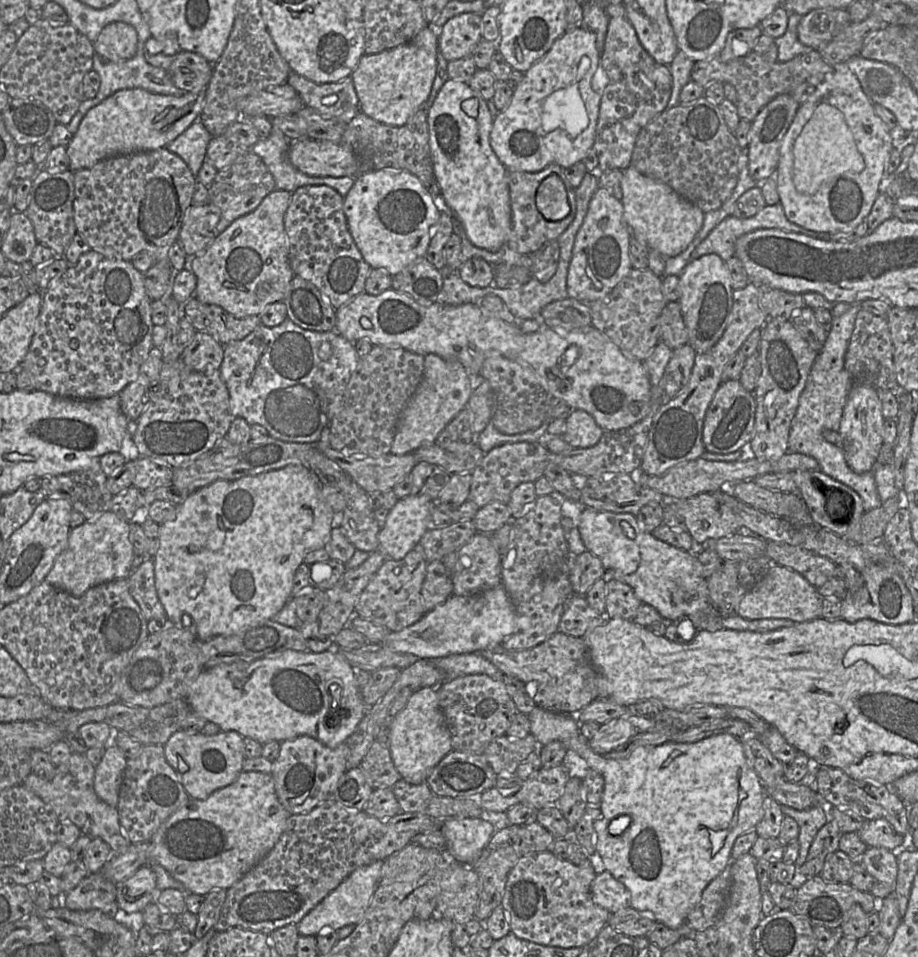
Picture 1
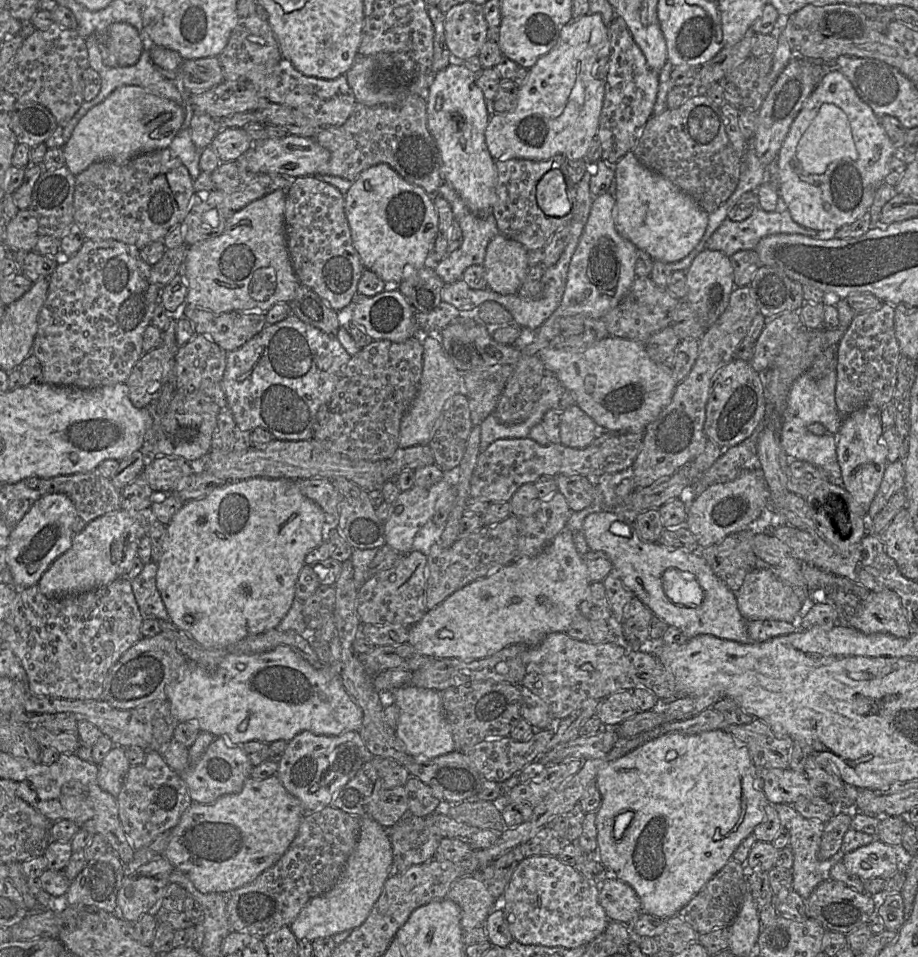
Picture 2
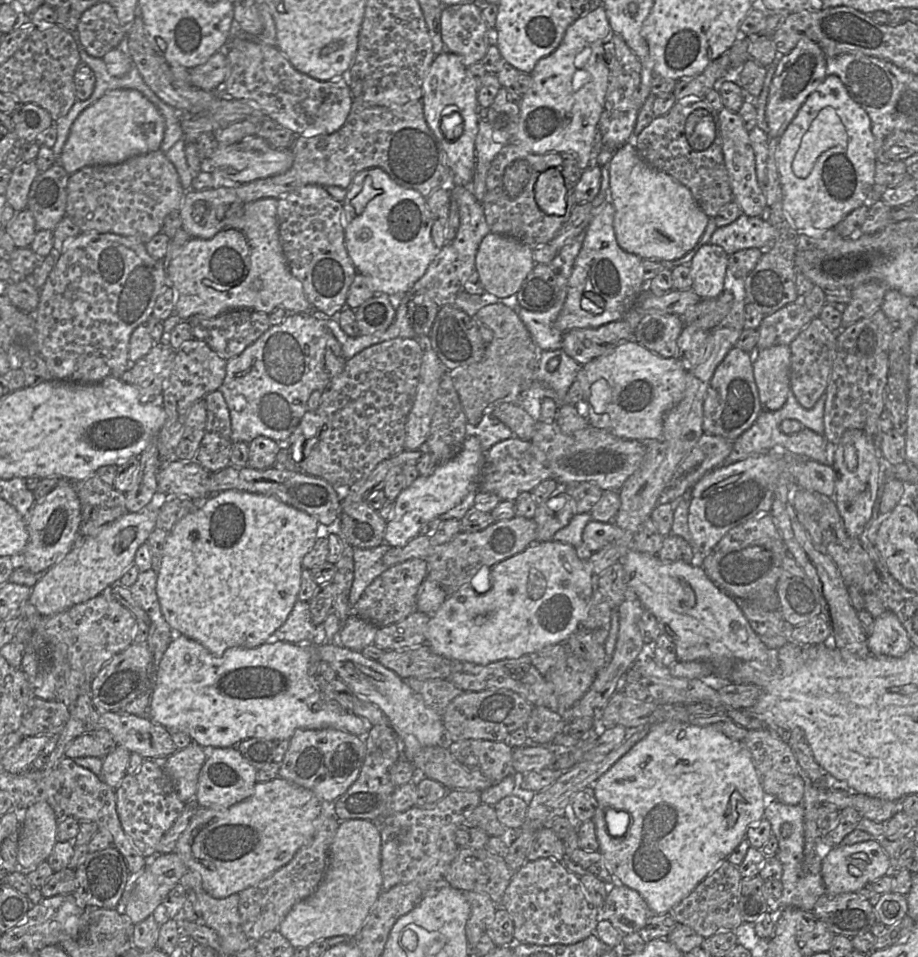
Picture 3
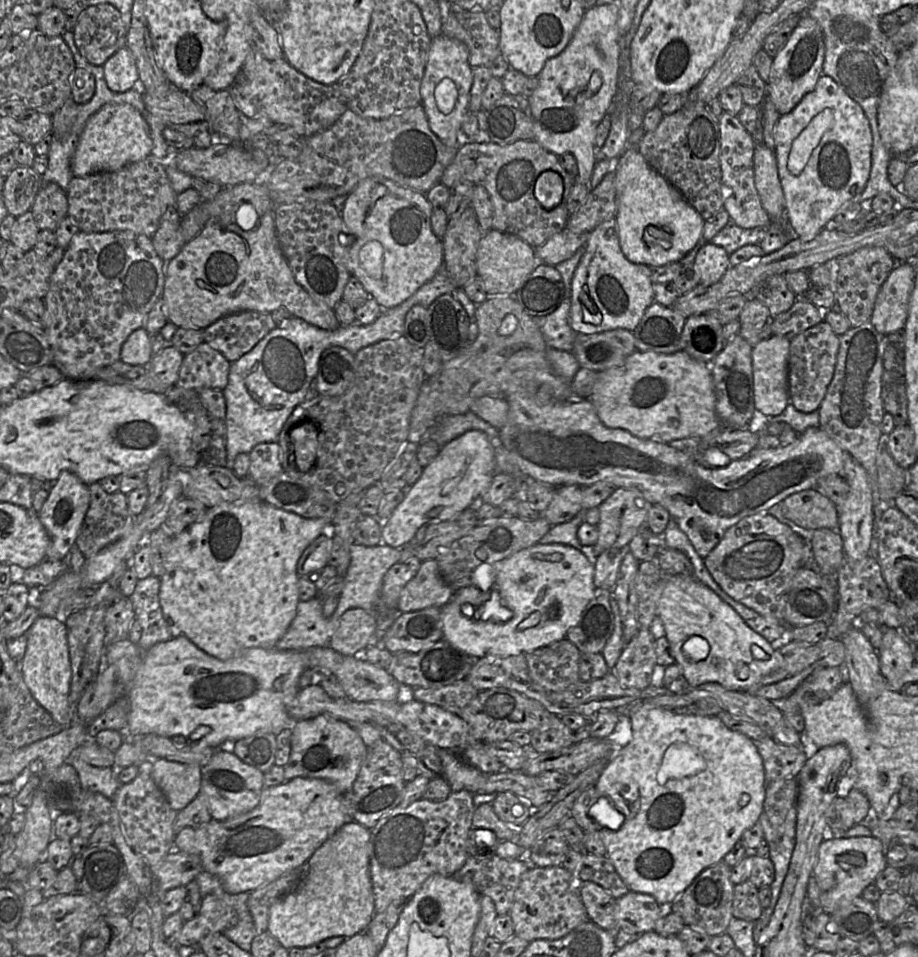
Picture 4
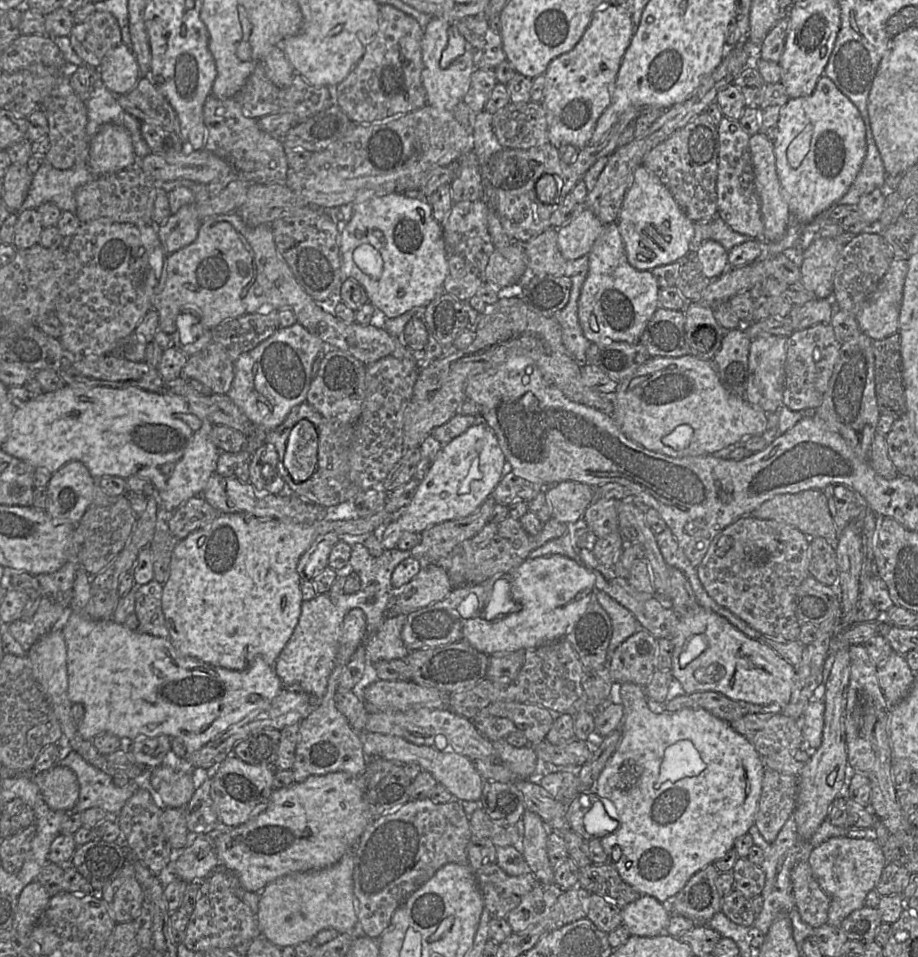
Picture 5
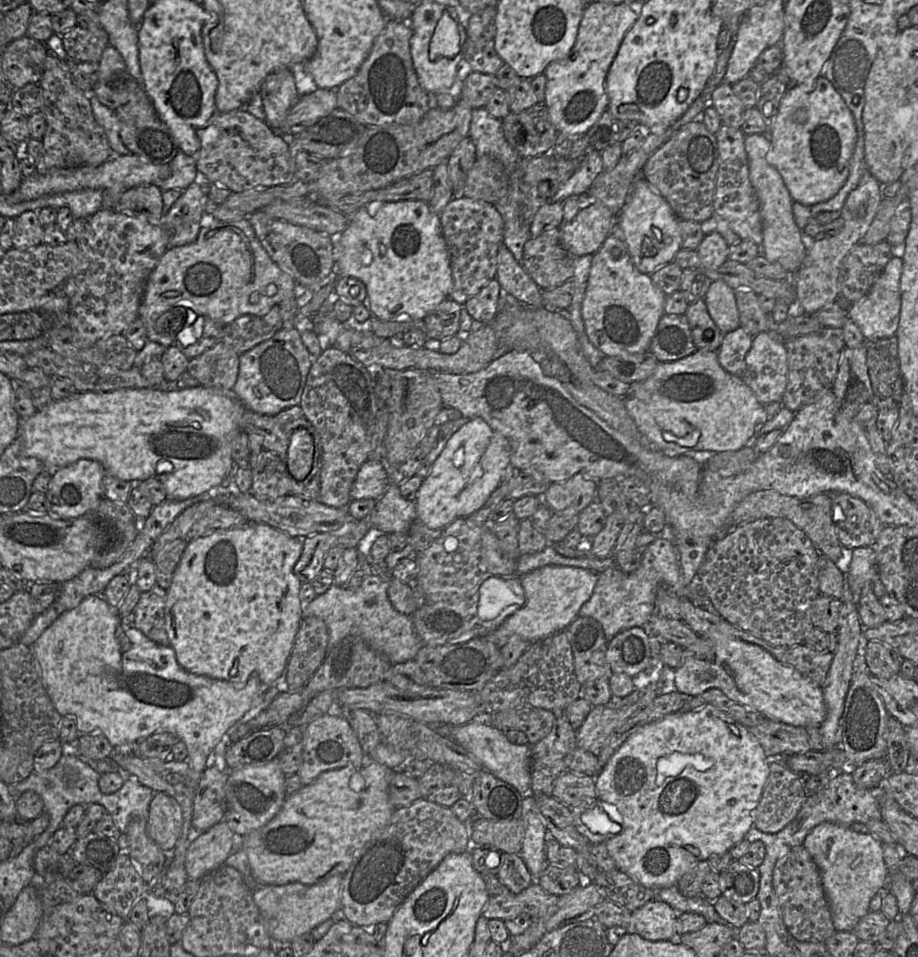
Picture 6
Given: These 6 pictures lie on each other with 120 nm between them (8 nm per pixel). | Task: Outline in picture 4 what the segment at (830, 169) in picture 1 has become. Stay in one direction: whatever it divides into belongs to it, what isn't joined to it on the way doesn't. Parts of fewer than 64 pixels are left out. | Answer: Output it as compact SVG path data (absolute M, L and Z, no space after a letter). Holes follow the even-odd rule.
M826 108L814 116L807 127L793 141L788 158L788 169L793 175L800 175L812 151L819 144L823 134L832 127L833 122L833 112Z

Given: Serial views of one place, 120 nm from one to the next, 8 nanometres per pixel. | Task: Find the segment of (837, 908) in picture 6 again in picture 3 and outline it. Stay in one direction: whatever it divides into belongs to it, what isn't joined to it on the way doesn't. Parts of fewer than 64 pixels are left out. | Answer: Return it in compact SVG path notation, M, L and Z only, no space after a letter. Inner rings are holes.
M871 839L852 845L832 847L822 860L822 878L826 893L836 895L857 892L876 879L891 874L890 859L878 841Z

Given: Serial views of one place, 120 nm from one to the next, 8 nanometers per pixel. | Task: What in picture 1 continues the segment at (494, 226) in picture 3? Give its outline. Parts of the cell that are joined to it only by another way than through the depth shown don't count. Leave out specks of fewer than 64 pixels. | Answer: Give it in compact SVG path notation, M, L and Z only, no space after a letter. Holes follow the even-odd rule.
M550 164L544 169L536 172L521 171L517 169L508 169L508 182L510 191L510 204L512 212L512 226L507 241L508 247L514 252L522 254L534 254L546 242L557 240L559 236L568 228L574 220L577 212L576 194L572 190L572 184L566 176L565 167L559 164ZM550 174L561 175L570 199L570 212L568 216L559 221L551 221L544 217L536 206L536 193L541 182Z

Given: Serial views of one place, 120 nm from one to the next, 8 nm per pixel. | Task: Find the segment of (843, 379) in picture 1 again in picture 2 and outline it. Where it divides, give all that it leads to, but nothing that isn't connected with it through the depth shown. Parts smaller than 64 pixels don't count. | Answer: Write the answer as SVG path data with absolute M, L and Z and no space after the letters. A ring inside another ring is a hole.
M835 368L835 369L831 369L830 372L828 372L825 376L823 376L821 378L813 378L809 374L804 373L797 380L794 381L793 385L790 388L789 394L788 394L786 409L785 409L785 411L783 413L782 430L781 430L780 441L781 441L781 446L782 446L783 450L785 451L786 455L788 456L788 464L789 464L789 458L793 458L793 459L796 459L796 460L799 460L799 461L808 462L808 463L813 464L814 466L822 469L828 475L830 481L832 481L835 484L840 484L841 485L841 470L840 470L840 466L839 466L838 461L837 461L837 453L836 453L837 440L836 440L836 436L834 436L834 435L836 435L839 432L839 430L840 430L840 428L842 426L842 423L844 421L844 418L838 412L836 402L835 402L836 380L837 380L837 372L836 372L836 368ZM813 423L822 424L828 430L828 432L830 434L817 436L817 435L811 433L808 430L808 426L810 424L813 424Z

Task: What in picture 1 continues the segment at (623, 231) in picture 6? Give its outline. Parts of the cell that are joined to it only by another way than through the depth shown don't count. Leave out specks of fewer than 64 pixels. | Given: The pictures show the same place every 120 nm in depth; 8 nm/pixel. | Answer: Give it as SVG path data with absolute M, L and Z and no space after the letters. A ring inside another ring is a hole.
M633 165L623 170L621 180L624 219L631 236L643 241L666 258L683 252L703 226L705 213L668 184L644 175Z

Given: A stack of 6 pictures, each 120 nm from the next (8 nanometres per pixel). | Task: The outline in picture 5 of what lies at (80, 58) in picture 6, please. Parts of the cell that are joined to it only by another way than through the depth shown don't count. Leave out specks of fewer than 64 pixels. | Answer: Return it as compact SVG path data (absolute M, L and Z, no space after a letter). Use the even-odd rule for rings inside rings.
M95 11L84 22L75 23L69 39L84 63L95 68L110 50L122 43L118 20L107 11Z

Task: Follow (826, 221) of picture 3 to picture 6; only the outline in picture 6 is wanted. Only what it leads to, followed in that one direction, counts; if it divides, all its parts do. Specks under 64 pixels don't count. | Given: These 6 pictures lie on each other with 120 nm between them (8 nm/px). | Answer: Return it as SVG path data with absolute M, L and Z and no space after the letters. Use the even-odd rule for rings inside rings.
M824 76L816 79L814 89L810 92L804 92L795 84L789 87L780 101L768 137L771 147L766 154L766 160L779 172L794 202L806 206L825 202L835 196L845 184L857 141L857 129L851 111Z

